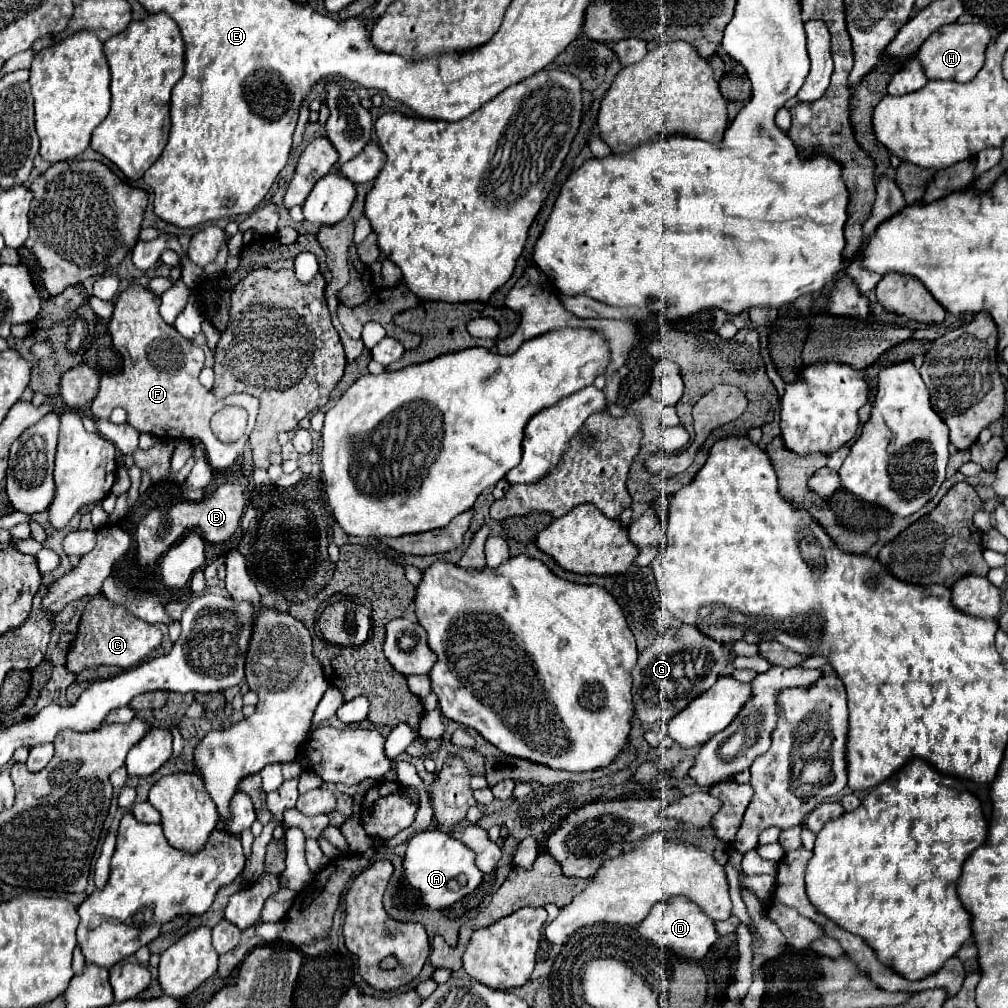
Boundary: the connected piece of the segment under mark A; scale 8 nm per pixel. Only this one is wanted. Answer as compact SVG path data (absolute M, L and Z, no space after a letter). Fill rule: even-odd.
M427 830L415 834L403 858L403 876L399 894L395 894L393 904L395 908L429 908L429 910L443 910L461 900L463 896L471 894L481 884L481 870L475 866L475 854L463 844L451 838L449 834ZM413 892L413 894L409 894Z

